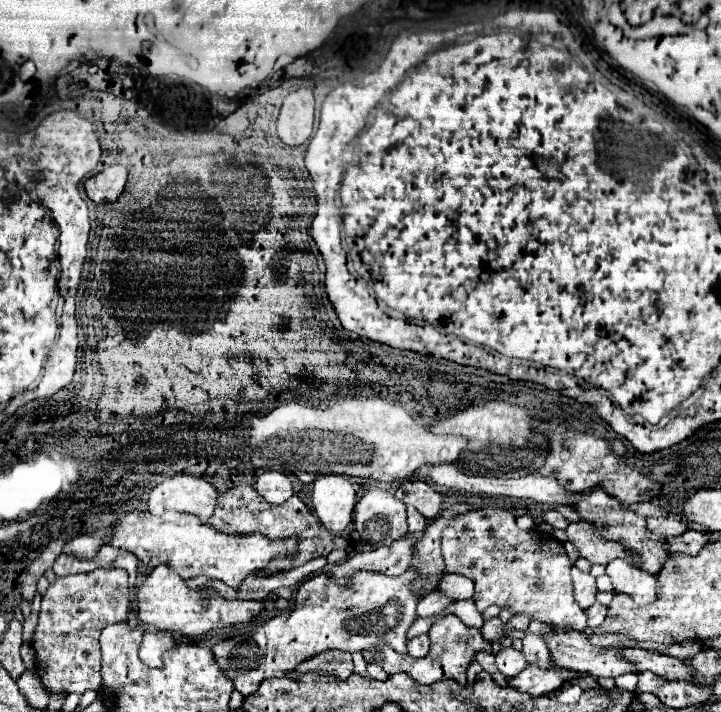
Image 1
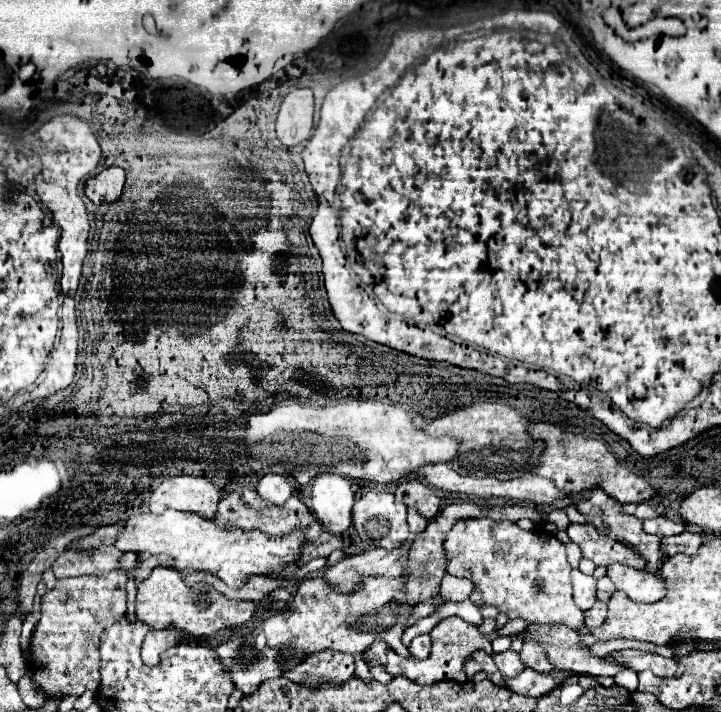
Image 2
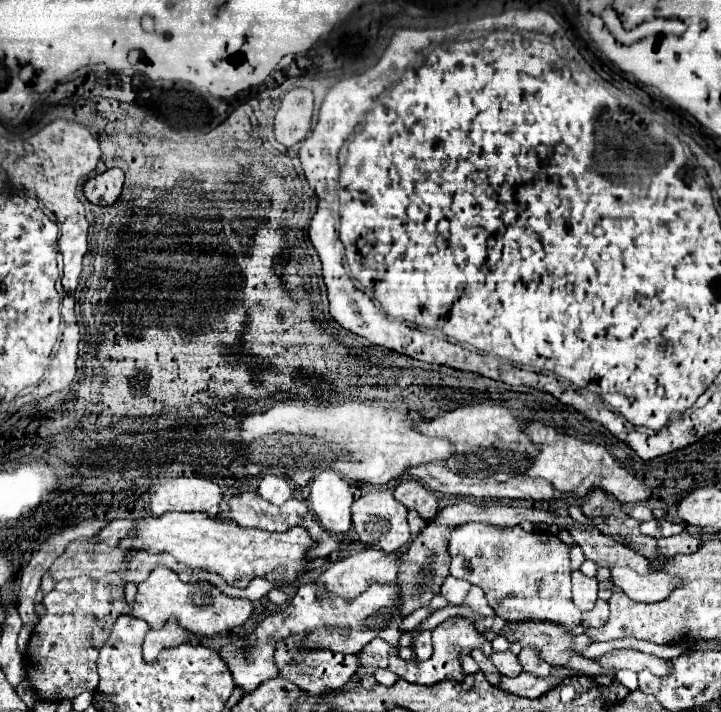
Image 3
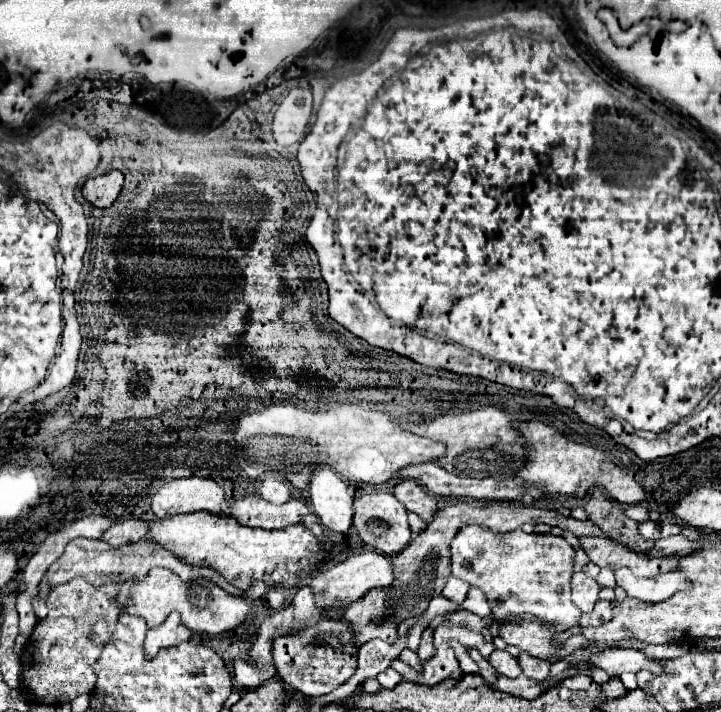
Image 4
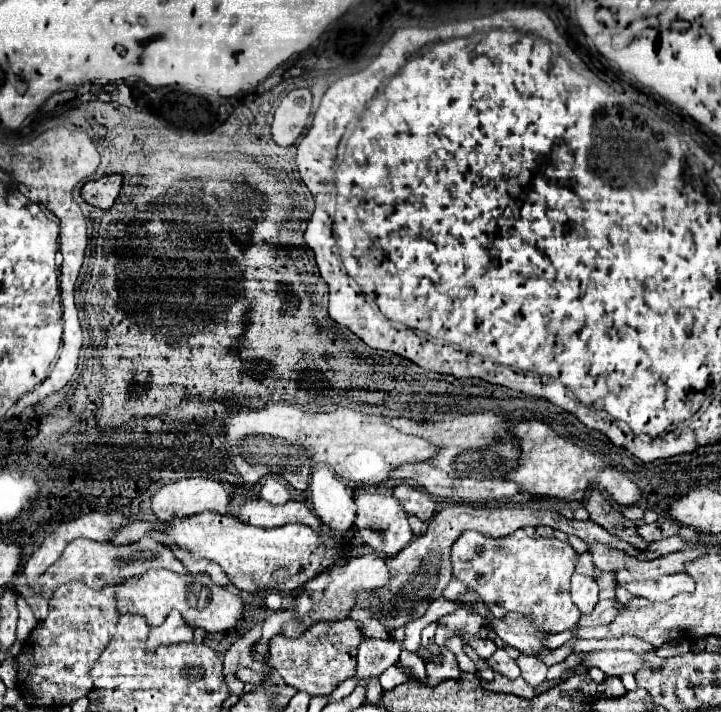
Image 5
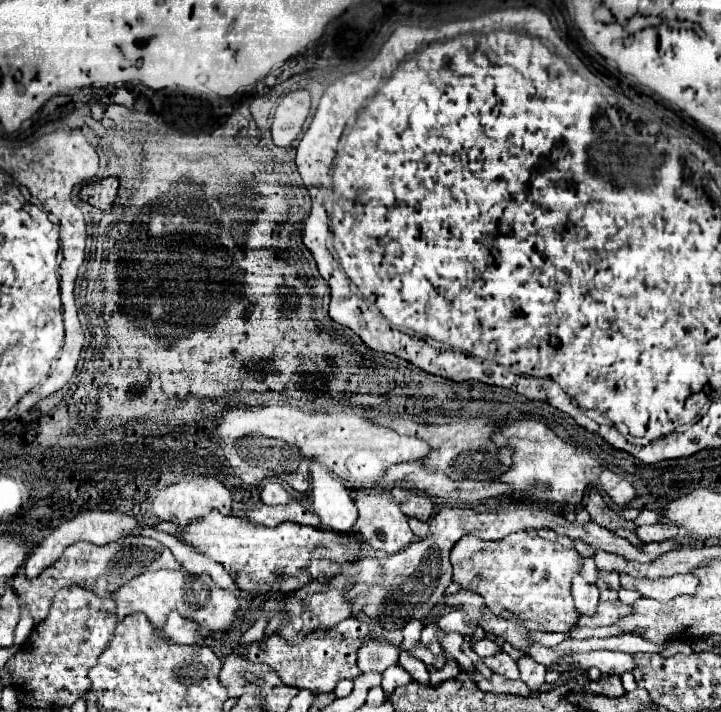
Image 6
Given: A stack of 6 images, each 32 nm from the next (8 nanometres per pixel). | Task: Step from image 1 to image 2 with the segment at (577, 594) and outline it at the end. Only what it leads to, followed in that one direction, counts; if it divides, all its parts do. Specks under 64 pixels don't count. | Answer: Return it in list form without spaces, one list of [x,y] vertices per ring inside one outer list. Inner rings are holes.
[[[578,568],[572,570],[572,586],[574,586],[574,602],[588,610],[596,602],[596,578],[582,574]]]

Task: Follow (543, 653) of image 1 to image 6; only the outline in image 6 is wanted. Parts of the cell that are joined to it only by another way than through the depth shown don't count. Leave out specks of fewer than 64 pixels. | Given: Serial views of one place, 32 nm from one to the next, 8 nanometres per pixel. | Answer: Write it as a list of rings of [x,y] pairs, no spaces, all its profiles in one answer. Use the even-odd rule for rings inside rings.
[[[520,656],[516,660],[516,664],[520,668],[520,678],[528,684],[528,688],[532,688],[532,692],[538,692],[544,684],[544,678],[546,678],[546,666],[538,664],[530,656]]]

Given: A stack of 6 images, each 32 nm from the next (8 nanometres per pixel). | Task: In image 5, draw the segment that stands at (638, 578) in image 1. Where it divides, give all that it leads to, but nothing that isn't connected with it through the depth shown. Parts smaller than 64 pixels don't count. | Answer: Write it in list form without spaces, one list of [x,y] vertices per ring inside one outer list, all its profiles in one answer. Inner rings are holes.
[[[618,570],[616,582],[618,586],[626,588],[632,596],[654,600],[654,602],[664,602],[680,592],[688,592],[688,590],[692,592],[692,578],[684,572],[660,576],[656,580],[636,580],[628,570]]]

